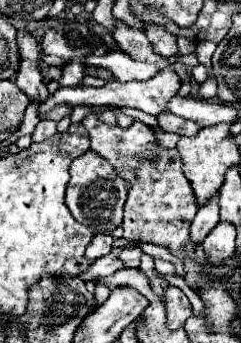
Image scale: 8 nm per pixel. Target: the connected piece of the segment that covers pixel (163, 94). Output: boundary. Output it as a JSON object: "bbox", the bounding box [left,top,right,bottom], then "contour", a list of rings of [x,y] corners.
{"bbox":[39,66,181,118],"contour":[[[167,66],[167,68],[163,68],[157,76],[153,76],[151,80],[145,80],[145,82],[119,82],[119,80],[115,80],[115,82],[107,82],[105,86],[101,86],[101,88],[89,88],[89,86],[75,86],[75,88],[65,88],[65,86],[61,86],[55,94],[51,94],[41,106],[39,106],[39,118],[43,116],[43,114],[47,114],[49,110],[53,110],[55,106],[61,106],[61,104],[65,104],[65,106],[71,106],[71,108],[75,108],[75,106],[95,106],[95,108],[107,108],[107,106],[113,106],[113,108],[123,108],[123,106],[131,106],[131,108],[139,108],[139,110],[143,110],[143,112],[147,112],[147,114],[153,114],[153,116],[157,116],[159,112],[163,112],[163,110],[167,110],[167,98],[171,98],[171,94],[175,94],[175,90],[179,90],[179,86],[181,86],[181,80],[179,80],[179,76],[175,74],[175,70],[171,68],[171,66]]]}

